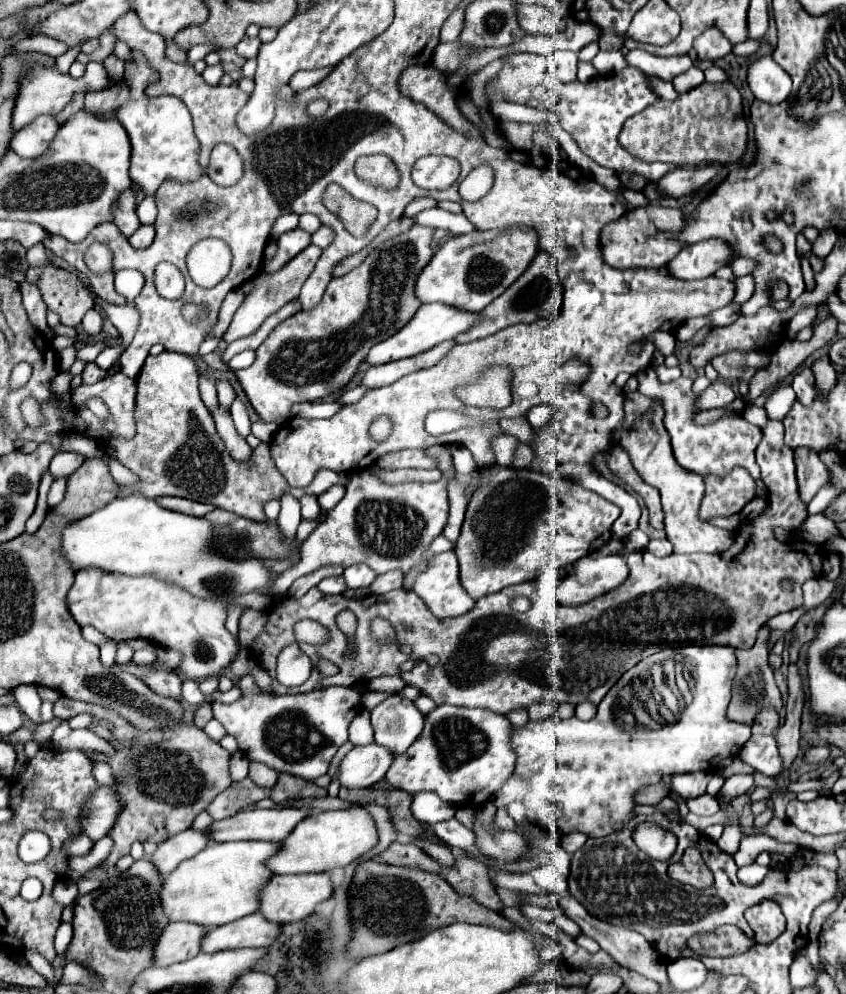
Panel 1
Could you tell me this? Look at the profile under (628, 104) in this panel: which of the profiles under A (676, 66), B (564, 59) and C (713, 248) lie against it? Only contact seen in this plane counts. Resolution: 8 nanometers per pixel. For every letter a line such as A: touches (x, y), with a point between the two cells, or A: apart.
A: touches (639, 69)
B: touches (556, 72)
C: apart

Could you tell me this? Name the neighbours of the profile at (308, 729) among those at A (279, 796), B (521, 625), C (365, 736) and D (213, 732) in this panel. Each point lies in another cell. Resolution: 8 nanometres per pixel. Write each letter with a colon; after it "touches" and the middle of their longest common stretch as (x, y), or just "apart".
A: touches (296, 776)
B: touches (308, 691)
C: touches (350, 722)
D: touches (221, 724)

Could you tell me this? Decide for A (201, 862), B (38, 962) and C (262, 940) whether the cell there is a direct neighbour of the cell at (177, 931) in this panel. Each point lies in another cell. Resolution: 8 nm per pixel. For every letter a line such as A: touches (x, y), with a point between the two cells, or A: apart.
A: touches (179, 921)
B: apart
C: touches (201, 941)

